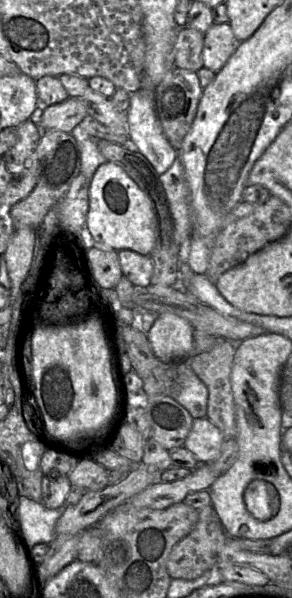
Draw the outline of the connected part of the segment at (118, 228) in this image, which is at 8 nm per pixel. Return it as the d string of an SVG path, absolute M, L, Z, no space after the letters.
M108 160L97 168L91 179L89 209L82 235L96 246L117 252L131 250L150 256L154 248L154 215L148 198L120 166Z

